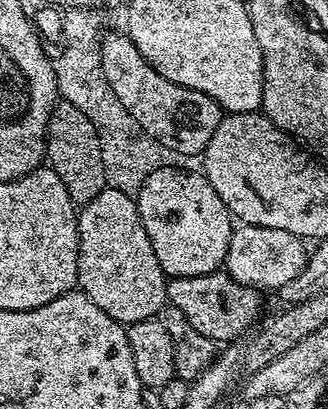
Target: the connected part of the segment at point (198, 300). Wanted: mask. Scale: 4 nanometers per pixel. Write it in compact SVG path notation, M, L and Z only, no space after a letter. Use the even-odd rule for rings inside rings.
M222 270L203 276L175 276L166 286L169 307L183 312L184 318L188 318L188 323L195 330L200 330L204 338L215 342L245 337L259 323L262 300L258 296L261 296L259 289L237 284Z

